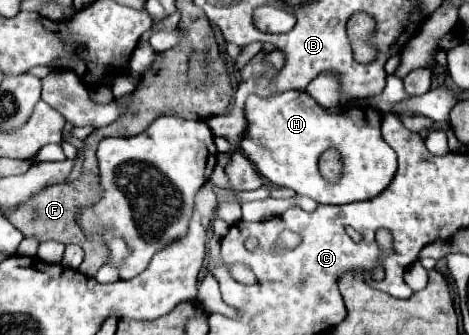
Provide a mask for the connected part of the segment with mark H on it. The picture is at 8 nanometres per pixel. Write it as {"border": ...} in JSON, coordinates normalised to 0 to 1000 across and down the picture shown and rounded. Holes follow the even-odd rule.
{"border":[[[618,269],[578,284],[578,290],[531,284],[522,301],[522,355],[527,355],[527,379],[514,415],[514,451],[527,463],[527,475],[582,552],[616,558],[638,582],[663,588],[672,606],[736,612],[736,606],[757,606],[757,600],[783,600],[783,594],[804,588],[817,564],[825,564],[825,552],[842,528],[842,510],[846,510],[842,451],[808,403],[812,355],[808,355],[808,331],[795,319],[748,319],[731,331],[727,343],[706,343],[659,278]],[[697,445],[719,445],[727,463],[727,487],[731,487],[723,540],[714,546],[701,546],[680,516],[680,469]]]}

